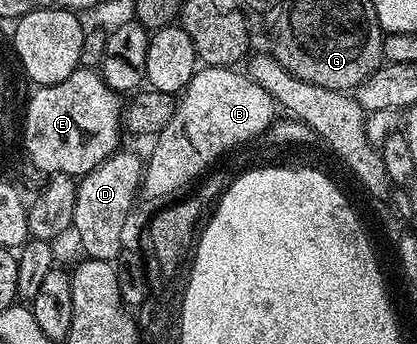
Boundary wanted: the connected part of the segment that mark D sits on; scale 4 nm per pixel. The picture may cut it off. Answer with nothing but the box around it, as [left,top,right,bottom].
[72,149,143,260]

